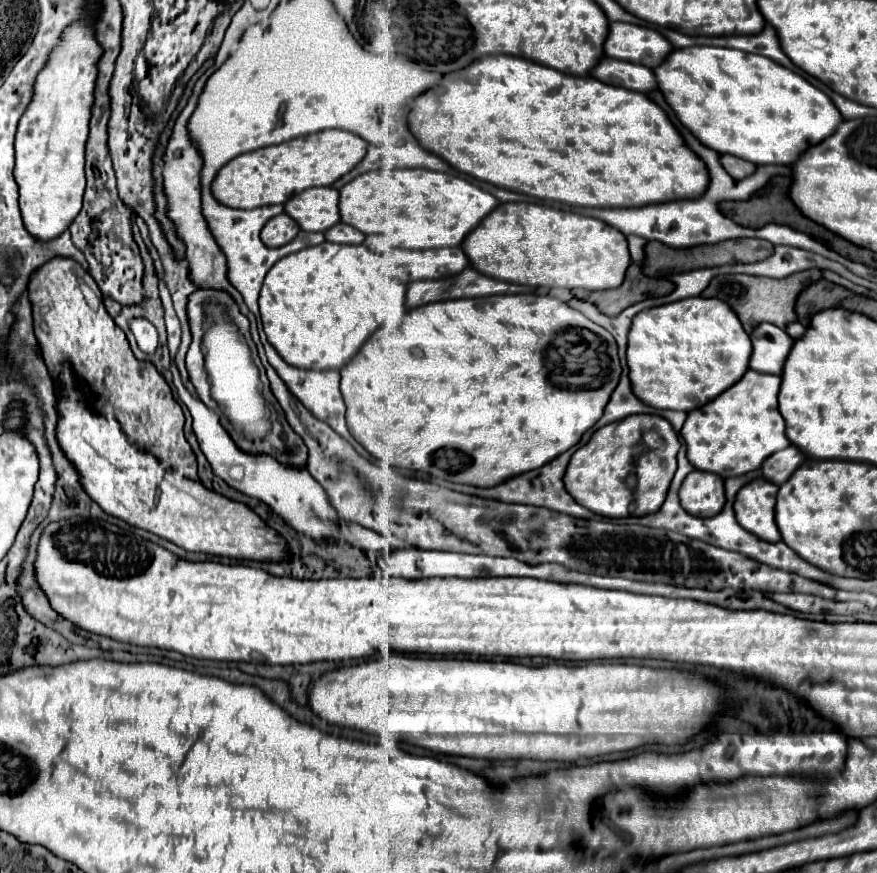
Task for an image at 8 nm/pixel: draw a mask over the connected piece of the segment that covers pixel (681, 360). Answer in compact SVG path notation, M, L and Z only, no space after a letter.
M686 298L642 310L628 332L632 392L654 408L690 412L714 400L748 370L752 344L732 308L718 298Z

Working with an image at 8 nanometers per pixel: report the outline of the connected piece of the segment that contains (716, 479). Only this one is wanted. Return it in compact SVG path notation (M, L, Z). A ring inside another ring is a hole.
M690 472L680 488L682 508L698 518L716 516L724 506L724 480L712 472Z

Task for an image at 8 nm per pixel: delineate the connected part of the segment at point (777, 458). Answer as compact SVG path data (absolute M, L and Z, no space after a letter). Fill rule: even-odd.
M786 446L778 452L774 452L772 456L768 456L762 464L762 474L766 480L770 480L772 484L782 484L784 480L788 480L788 476L800 468L800 464L806 460L806 456L796 448L796 446Z

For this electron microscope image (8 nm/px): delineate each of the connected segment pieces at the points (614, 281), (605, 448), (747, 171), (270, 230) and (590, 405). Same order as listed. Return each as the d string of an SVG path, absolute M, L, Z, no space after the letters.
M506 202L498 204L462 242L472 268L496 280L548 286L608 290L624 280L630 264L628 242L622 232L602 220L562 212L542 204Z
M648 414L628 416L624 420L598 428L592 434L592 438L572 454L570 464L566 468L564 484L566 484L568 494L580 506L592 510L594 514L600 514L606 518L646 516L650 512L656 512L666 500L668 486L676 472L678 450L680 450L680 440L668 420L664 420L662 416L648 416Z
M720 156L720 164L722 164L722 168L726 168L728 172L730 172L730 176L732 178L744 178L744 176L750 176L754 170L756 170L756 166L752 164L752 162L748 162L748 160L740 160L740 158L736 158L736 156Z
M280 214L276 218L272 218L260 232L260 240L268 246L268 248L276 248L276 246L284 246L290 240L294 240L294 236L298 234L298 224L288 216L288 214Z
M504 294L504 296L490 296L484 300L448 300L448 302L434 302L426 306L418 306L408 310L404 322L398 330L389 331L389 327L378 328L366 344L358 350L358 354L340 370L340 392L346 404L346 422L350 434L360 442L374 458L394 468L410 468L422 470L436 478L444 478L450 482L472 484L480 488L490 488L506 478L518 476L528 470L536 470L558 454L566 452L574 444L580 442L582 434L592 428L602 412L604 404L608 404L608 396L612 388L616 388L620 378L620 360L618 360L618 346L610 332L588 320L578 310L570 308L568 304L552 298L552 296L536 296L536 294Z

